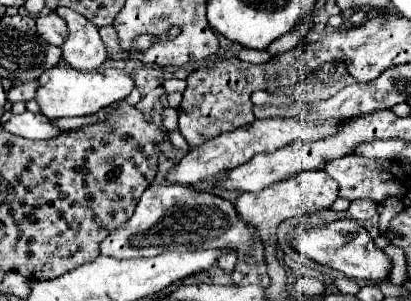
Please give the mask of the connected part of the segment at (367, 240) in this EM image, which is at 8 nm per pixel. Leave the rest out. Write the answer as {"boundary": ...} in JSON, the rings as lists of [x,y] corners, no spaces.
{"boundary":[[[336,220],[324,228],[318,228],[318,230],[300,226],[290,234],[290,242],[294,244],[296,250],[300,250],[310,260],[330,266],[360,284],[366,284],[366,282],[380,284],[380,282],[388,280],[388,274],[392,270],[390,258],[374,244],[374,240],[366,232],[366,228],[362,228],[354,220]]]}

